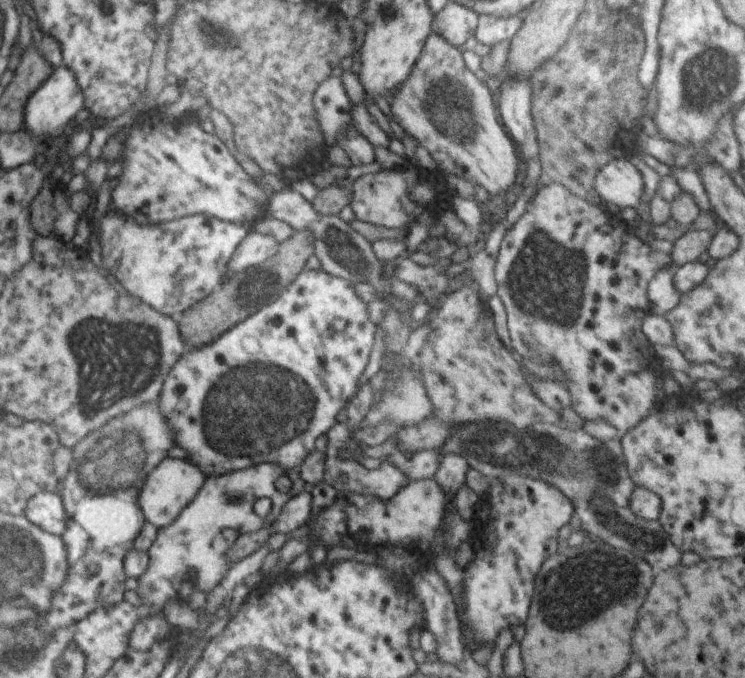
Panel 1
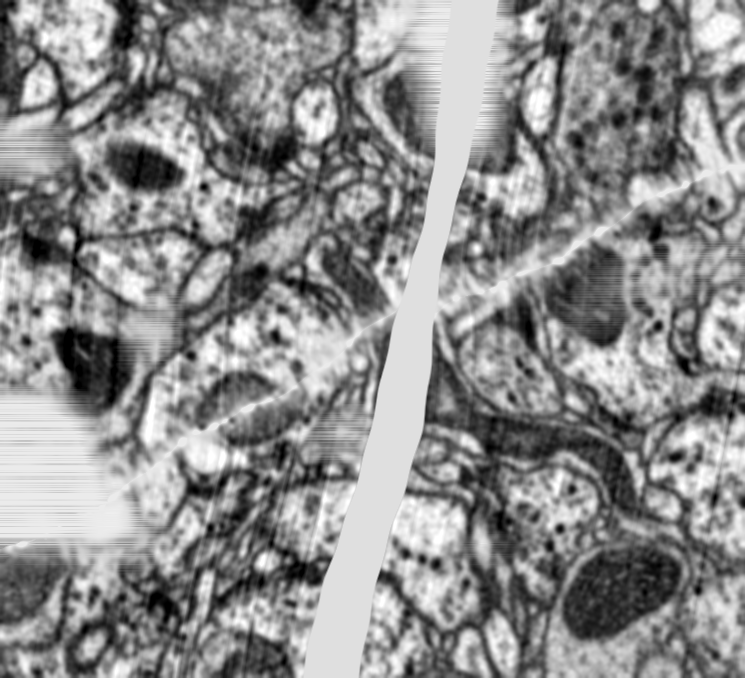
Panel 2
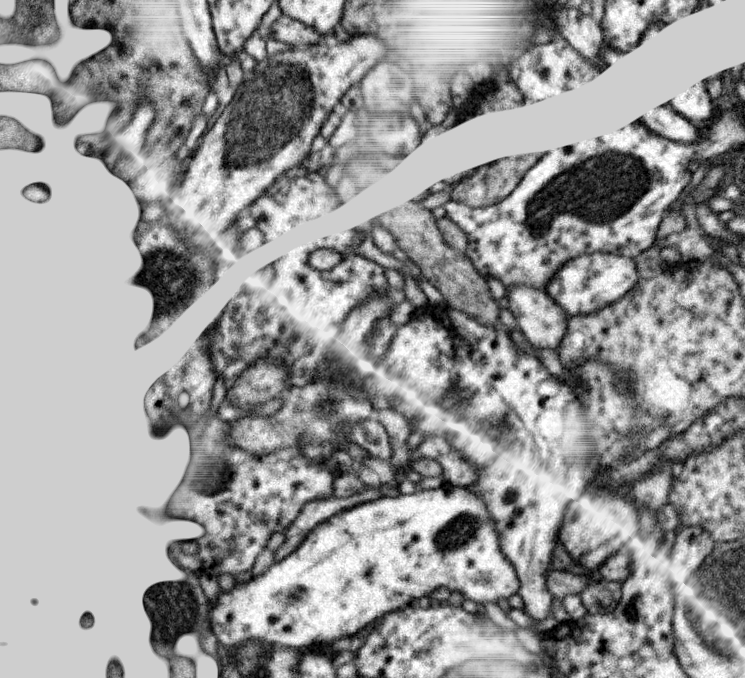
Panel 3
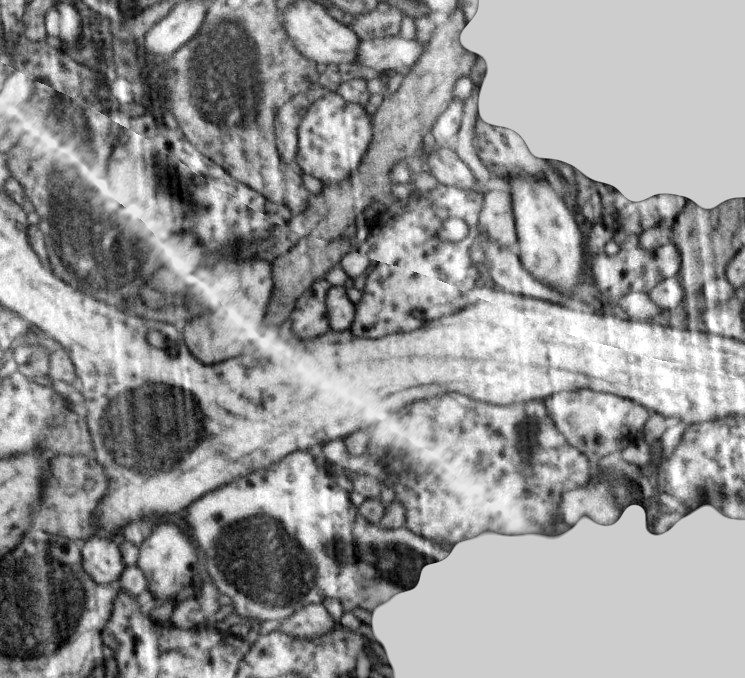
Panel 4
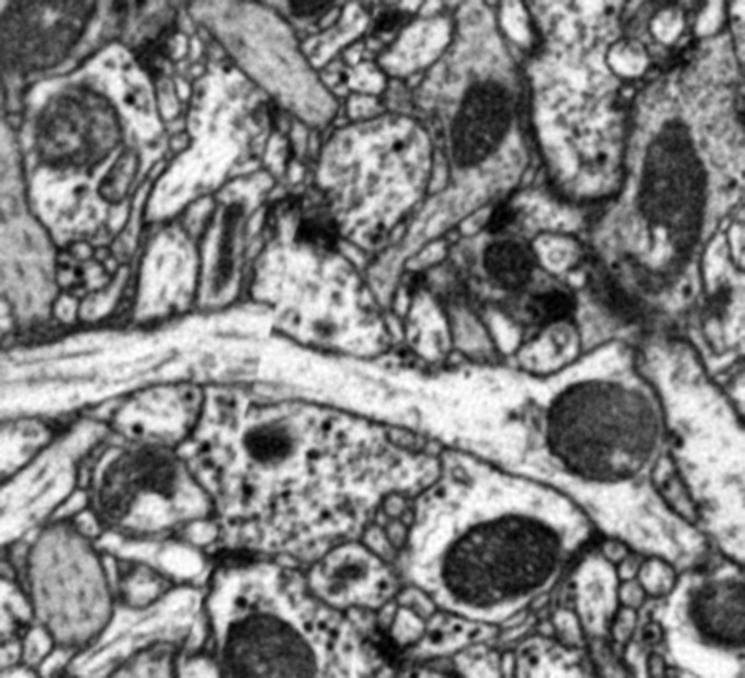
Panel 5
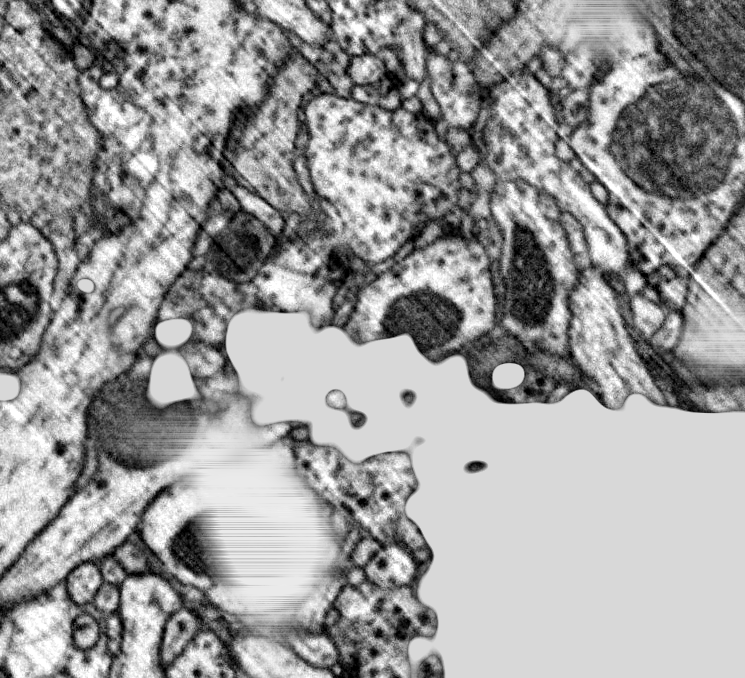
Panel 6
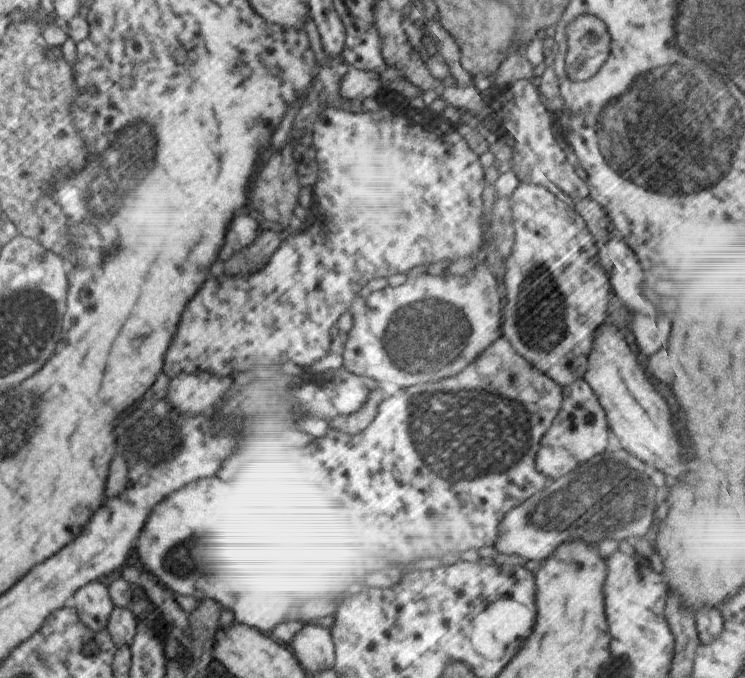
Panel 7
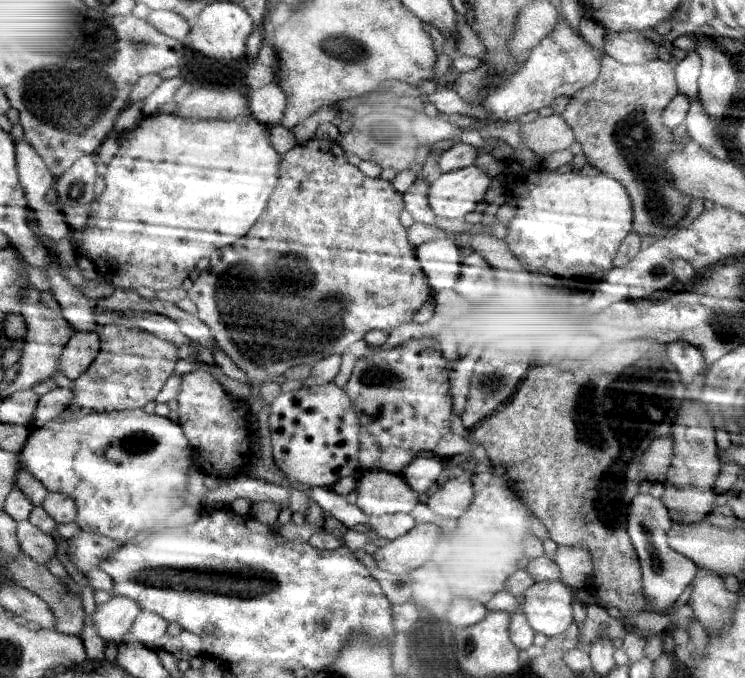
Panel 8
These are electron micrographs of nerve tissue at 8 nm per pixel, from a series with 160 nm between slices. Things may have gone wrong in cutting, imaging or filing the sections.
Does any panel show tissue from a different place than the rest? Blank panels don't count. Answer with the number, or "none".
8

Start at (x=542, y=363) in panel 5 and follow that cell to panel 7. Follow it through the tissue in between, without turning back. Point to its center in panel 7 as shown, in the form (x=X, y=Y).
(x=191, y=395)

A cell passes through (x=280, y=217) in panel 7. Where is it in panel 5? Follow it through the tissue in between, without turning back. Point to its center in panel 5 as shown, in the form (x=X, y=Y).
(x=473, y=89)

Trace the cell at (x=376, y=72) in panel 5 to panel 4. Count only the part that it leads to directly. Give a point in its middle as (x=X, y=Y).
(x=394, y=54)

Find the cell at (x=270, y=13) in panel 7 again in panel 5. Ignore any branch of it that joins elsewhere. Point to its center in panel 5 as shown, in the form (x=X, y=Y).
(x=419, y=45)

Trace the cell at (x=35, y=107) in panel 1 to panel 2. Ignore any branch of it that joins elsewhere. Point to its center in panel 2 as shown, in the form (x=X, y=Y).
(x=40, y=87)

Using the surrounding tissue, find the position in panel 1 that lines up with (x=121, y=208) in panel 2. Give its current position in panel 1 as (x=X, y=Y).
(x=150, y=208)

